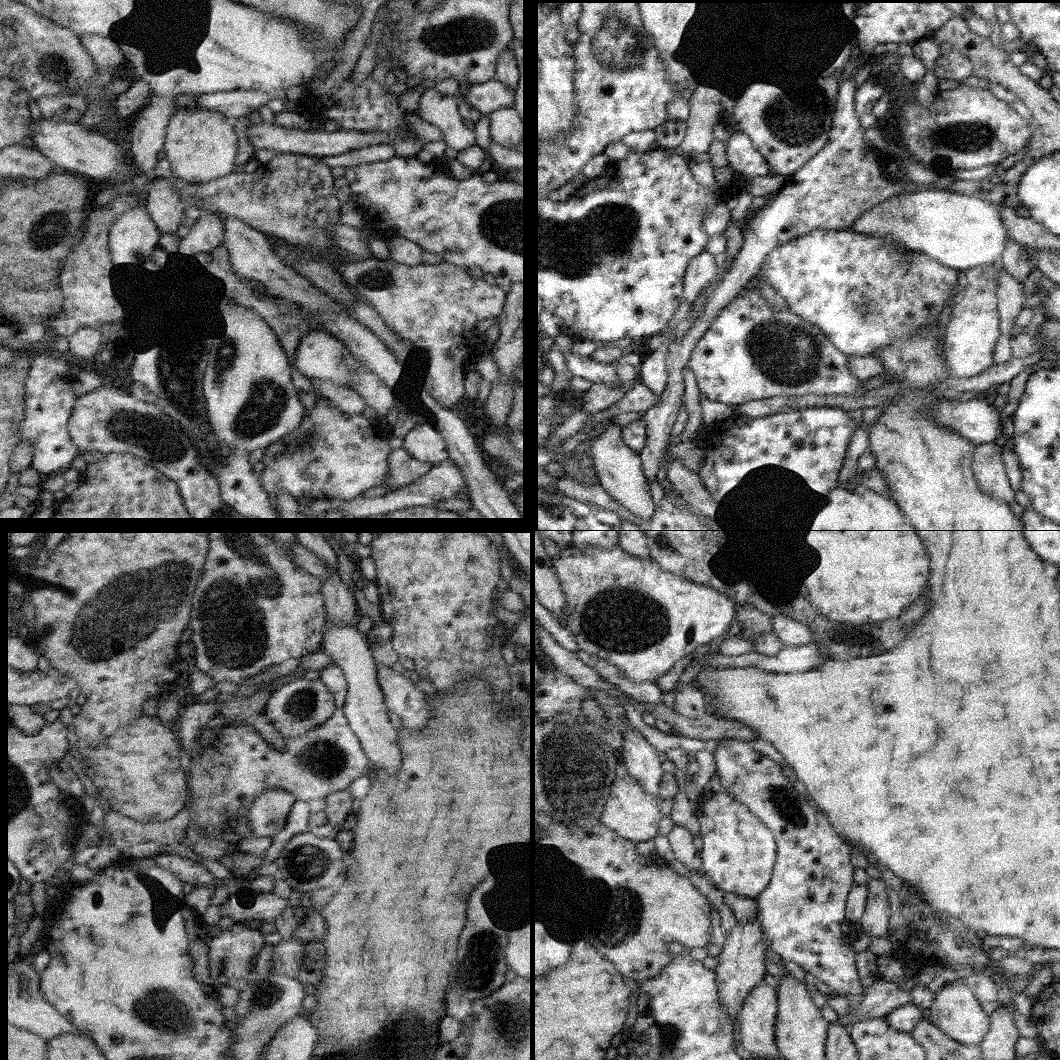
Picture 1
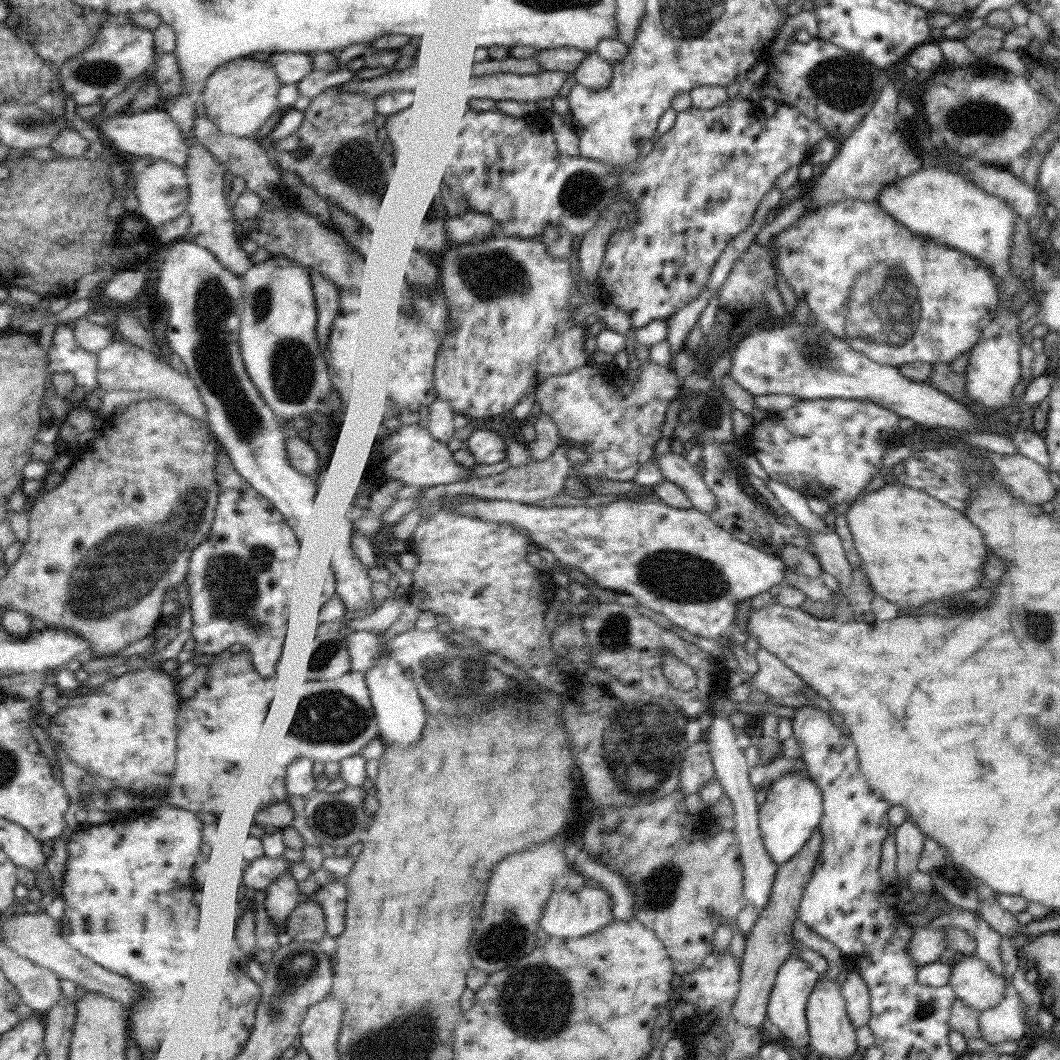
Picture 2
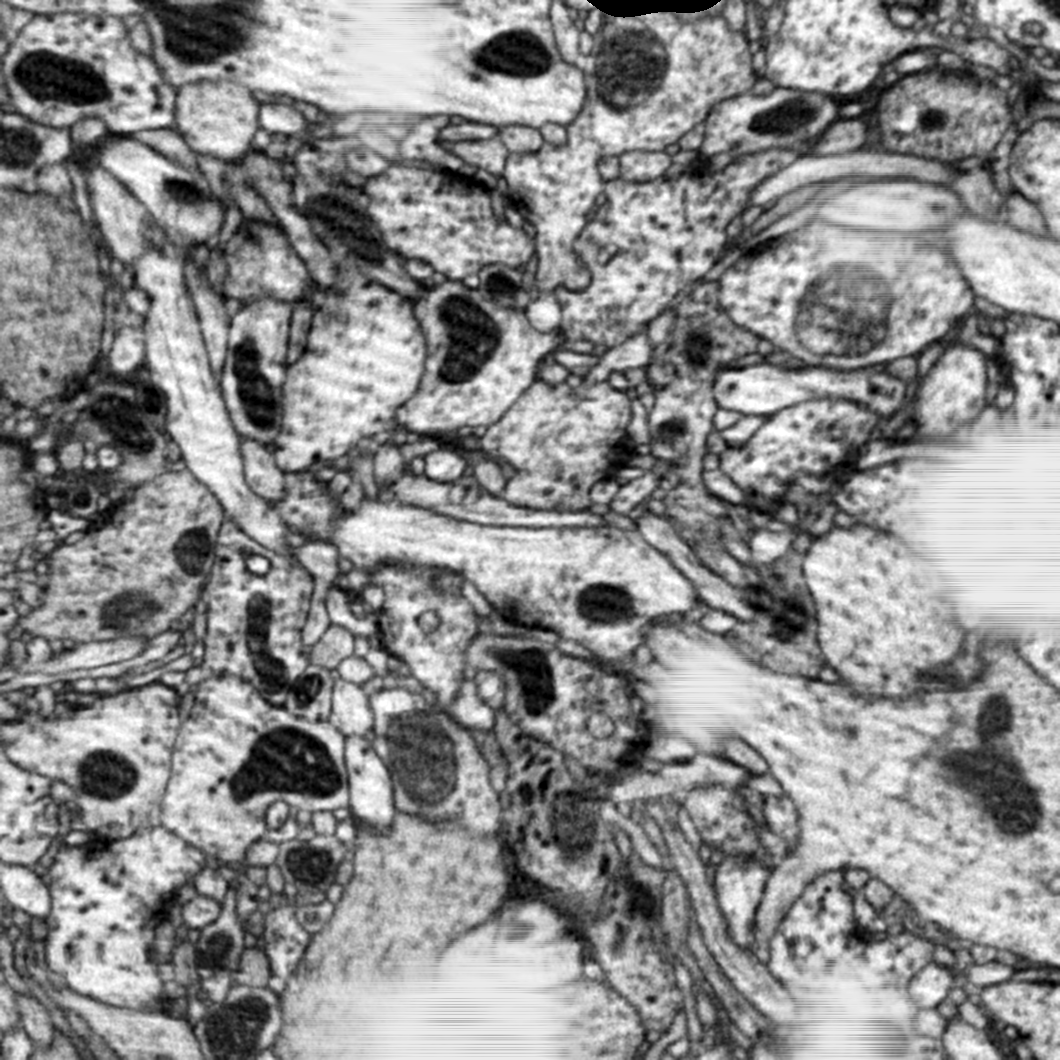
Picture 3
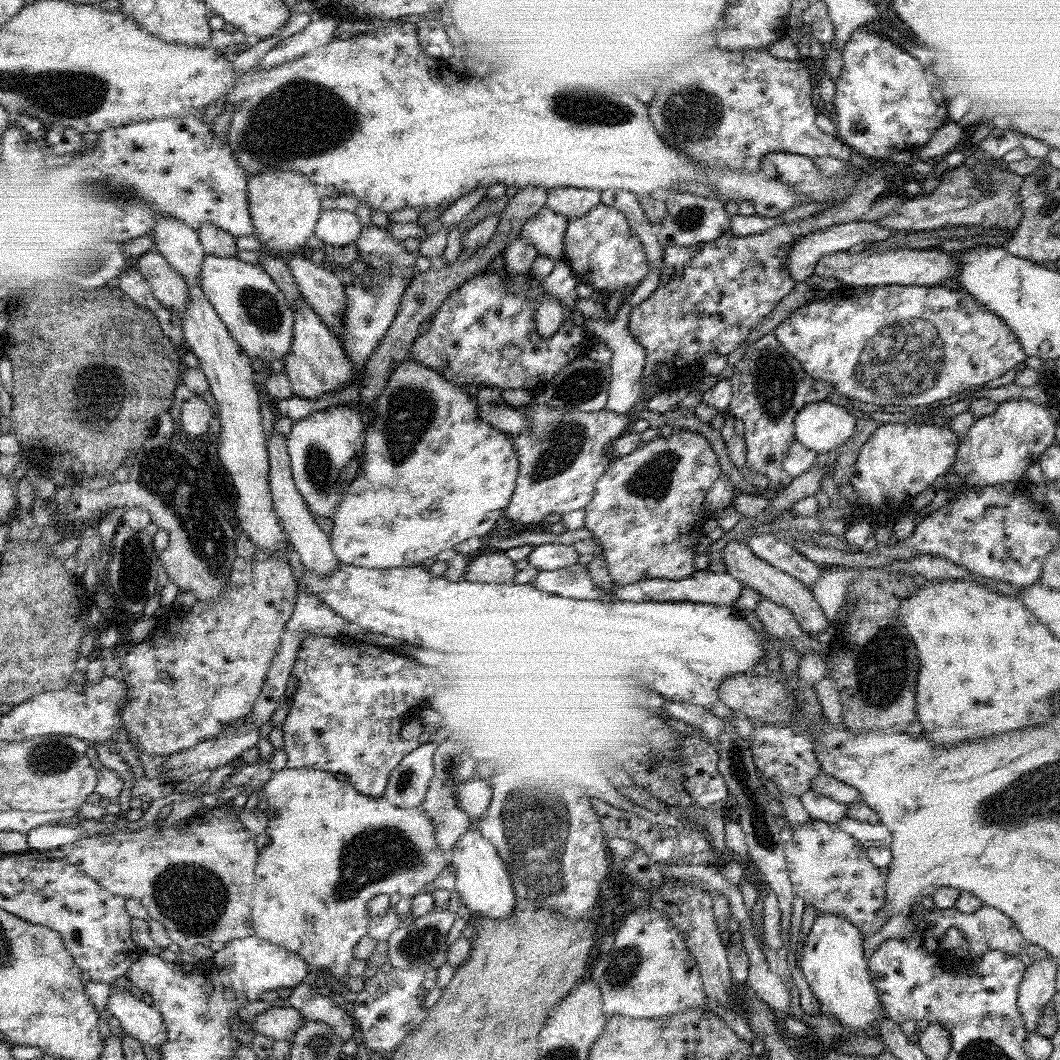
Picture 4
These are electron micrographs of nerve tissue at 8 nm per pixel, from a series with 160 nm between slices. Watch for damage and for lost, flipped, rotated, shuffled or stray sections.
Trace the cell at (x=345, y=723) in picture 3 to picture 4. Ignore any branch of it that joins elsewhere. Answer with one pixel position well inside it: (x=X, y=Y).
(x=475, y=796)

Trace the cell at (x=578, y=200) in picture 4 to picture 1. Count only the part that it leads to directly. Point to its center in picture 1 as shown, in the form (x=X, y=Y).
(x=506, y=127)

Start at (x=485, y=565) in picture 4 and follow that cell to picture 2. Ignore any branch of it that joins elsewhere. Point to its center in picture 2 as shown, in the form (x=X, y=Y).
(x=441, y=425)

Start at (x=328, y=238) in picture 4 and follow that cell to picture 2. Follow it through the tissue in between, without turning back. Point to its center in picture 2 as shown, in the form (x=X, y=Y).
(x=294, y=68)

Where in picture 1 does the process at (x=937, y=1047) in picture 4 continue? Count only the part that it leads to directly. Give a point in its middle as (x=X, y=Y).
(x=841, y=1057)

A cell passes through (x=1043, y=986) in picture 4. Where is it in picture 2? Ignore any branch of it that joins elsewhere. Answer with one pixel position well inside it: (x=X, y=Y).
(x=926, y=945)

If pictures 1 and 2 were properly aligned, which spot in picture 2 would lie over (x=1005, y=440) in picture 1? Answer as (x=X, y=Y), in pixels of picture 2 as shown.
(x=1042, y=440)

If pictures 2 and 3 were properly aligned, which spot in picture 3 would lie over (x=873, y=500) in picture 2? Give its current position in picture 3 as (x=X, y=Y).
(x=829, y=527)

